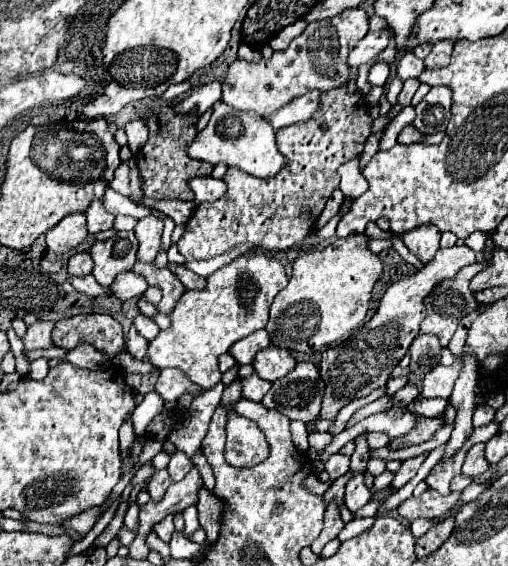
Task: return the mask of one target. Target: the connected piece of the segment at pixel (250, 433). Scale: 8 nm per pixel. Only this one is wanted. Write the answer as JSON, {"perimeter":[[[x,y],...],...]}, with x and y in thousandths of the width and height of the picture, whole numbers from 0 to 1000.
{"perimeter":[[[461,724],[449,728],[445,770],[441,806],[457,823],[500,823],[528,806],[528,781],[516,760]]]}

